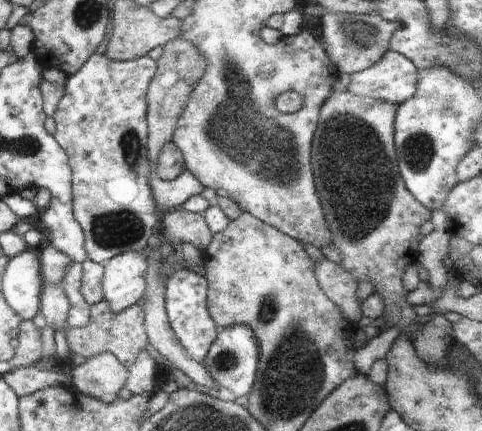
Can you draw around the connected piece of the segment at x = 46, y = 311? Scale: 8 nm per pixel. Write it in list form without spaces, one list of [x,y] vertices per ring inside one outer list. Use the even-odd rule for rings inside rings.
[[[64,283],[47,284],[42,293],[42,313],[46,325],[55,331],[65,325],[68,318],[70,303],[64,290]]]

